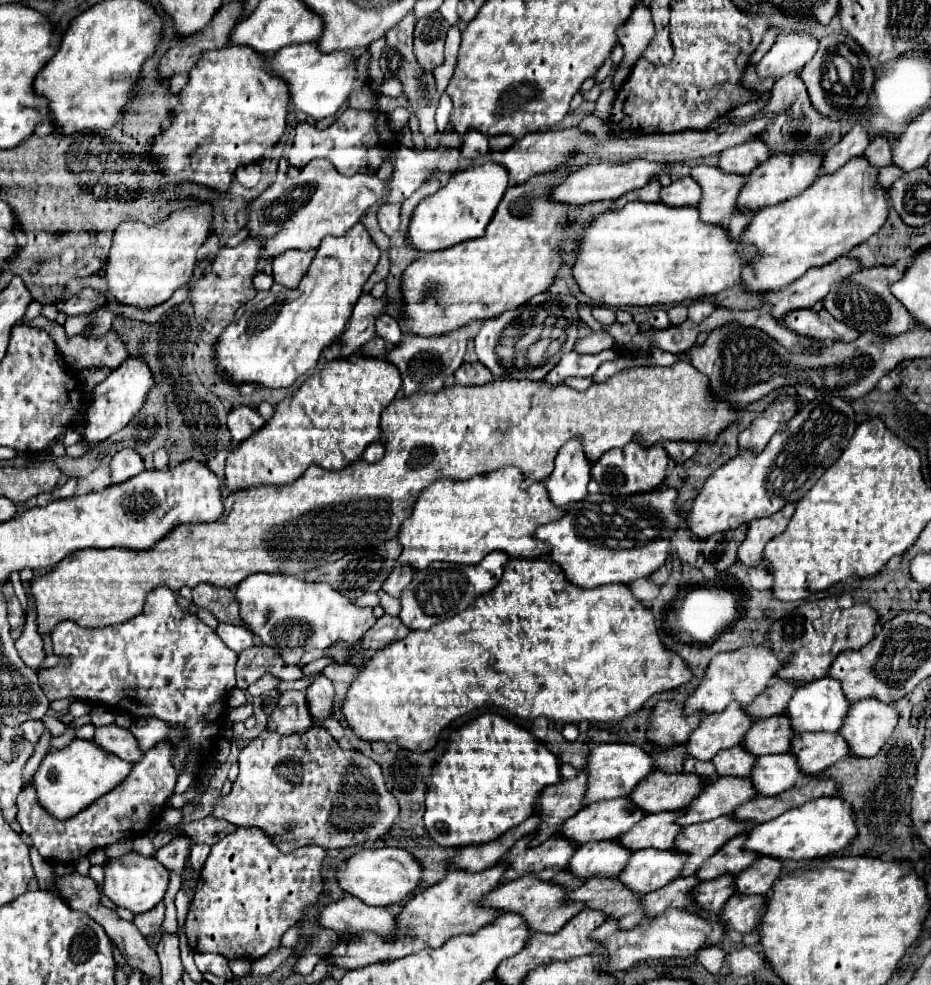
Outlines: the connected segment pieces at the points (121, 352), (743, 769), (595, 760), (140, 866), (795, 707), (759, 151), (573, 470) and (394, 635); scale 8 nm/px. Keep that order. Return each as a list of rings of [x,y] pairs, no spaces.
[[[35,317],[31,321],[23,321],[29,327],[39,327],[43,331],[49,331],[55,339],[59,351],[63,353],[63,359],[69,367],[83,369],[83,367],[109,367],[117,369],[121,361],[129,357],[125,343],[121,335],[115,329],[109,329],[103,337],[91,339],[73,335],[69,337],[65,333],[65,327],[57,321],[51,321],[47,317]]]
[[[737,745],[733,749],[723,749],[713,757],[717,775],[735,775],[735,777],[747,777],[749,769],[753,769],[753,761],[757,755],[749,753],[743,745]]]
[[[605,743],[605,745],[599,745],[591,751],[585,771],[589,775],[585,805],[589,805],[589,803],[595,803],[595,801],[603,801],[603,799],[627,797],[649,773],[655,771],[655,759],[653,759],[653,755],[639,749],[637,745]]]
[[[129,853],[119,859],[111,859],[111,863],[105,869],[103,895],[109,897],[117,907],[125,907],[133,911],[135,915],[155,909],[155,905],[163,901],[167,887],[169,887],[169,871],[155,857],[143,857],[139,853]]]
[[[823,677],[811,683],[801,685],[795,693],[793,699],[789,701],[785,715],[791,719],[793,731],[803,733],[803,731],[839,731],[847,713],[849,713],[851,701],[845,697],[841,689],[841,681],[833,677]]]
[[[757,137],[749,143],[725,149],[721,153],[721,163],[719,167],[725,173],[739,173],[739,175],[749,175],[757,165],[765,163],[771,157],[769,145],[763,145],[763,141]]]
[[[573,437],[557,455],[555,469],[547,479],[547,491],[557,507],[565,507],[573,501],[581,501],[587,495],[589,483],[589,459],[583,453],[581,437]]]
[[[383,615],[381,619],[377,619],[377,623],[369,629],[369,633],[365,633],[365,643],[363,649],[383,649],[389,643],[403,639],[409,633],[409,627],[401,623],[399,617],[391,617],[391,615]]]

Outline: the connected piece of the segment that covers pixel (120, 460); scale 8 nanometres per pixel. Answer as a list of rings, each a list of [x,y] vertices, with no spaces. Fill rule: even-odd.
[[[121,449],[113,457],[113,471],[111,471],[111,483],[123,483],[129,477],[139,475],[145,471],[145,461],[135,449]]]

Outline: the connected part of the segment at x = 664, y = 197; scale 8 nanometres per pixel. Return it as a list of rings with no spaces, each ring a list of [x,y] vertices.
[[[691,175],[675,179],[669,187],[661,189],[661,203],[671,207],[695,207],[701,201],[701,185]]]

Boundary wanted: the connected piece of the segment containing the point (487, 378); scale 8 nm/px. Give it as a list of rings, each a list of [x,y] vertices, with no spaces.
[[[475,361],[475,363],[463,363],[455,371],[455,381],[459,385],[487,385],[493,383],[495,377],[493,373],[489,373],[489,369],[485,369],[485,365]]]

